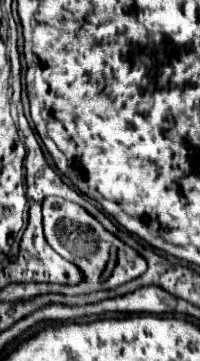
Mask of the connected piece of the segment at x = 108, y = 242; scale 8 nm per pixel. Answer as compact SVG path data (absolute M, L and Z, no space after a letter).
M50 196L42 204L44 214L44 234L52 244L62 244L66 248L66 260L82 270L82 282L74 286L64 286L60 294L84 294L94 290L110 290L128 280L134 280L146 272L146 260L120 238L110 234L92 214L82 206L68 202L64 198Z

